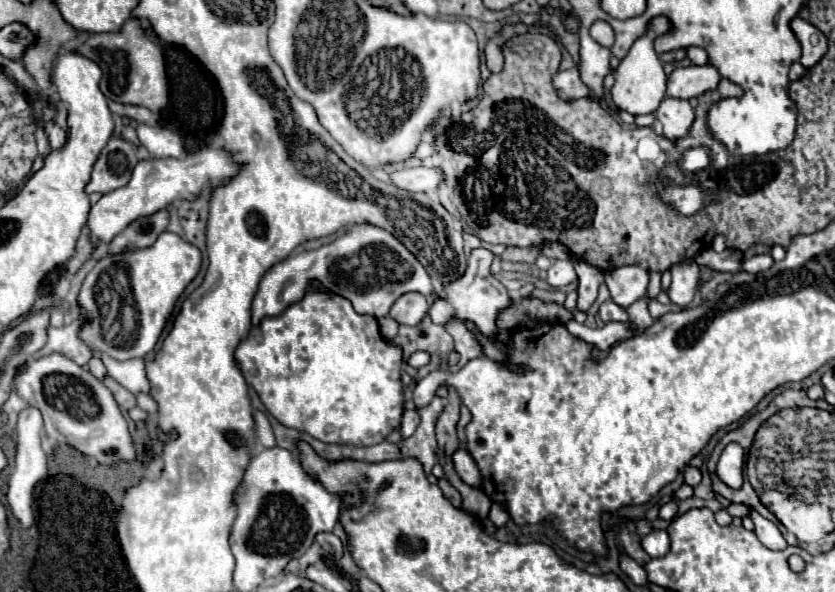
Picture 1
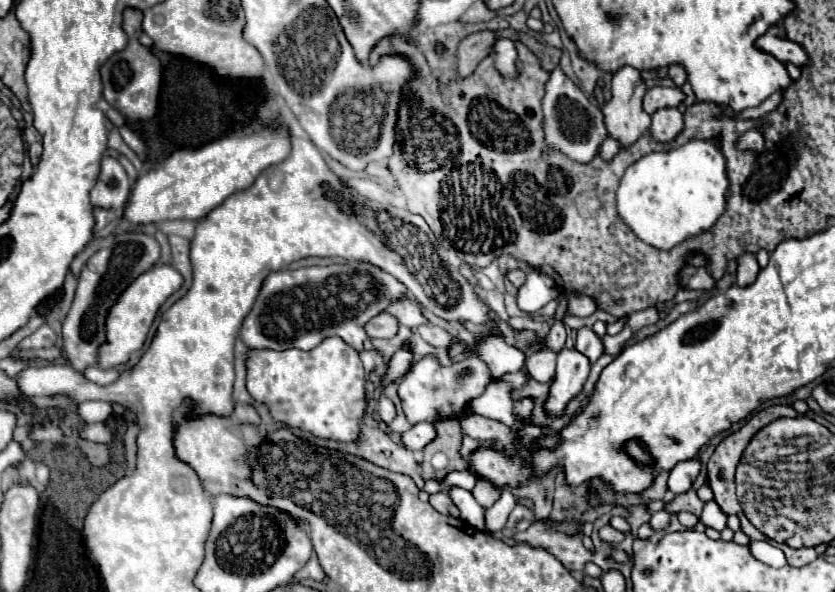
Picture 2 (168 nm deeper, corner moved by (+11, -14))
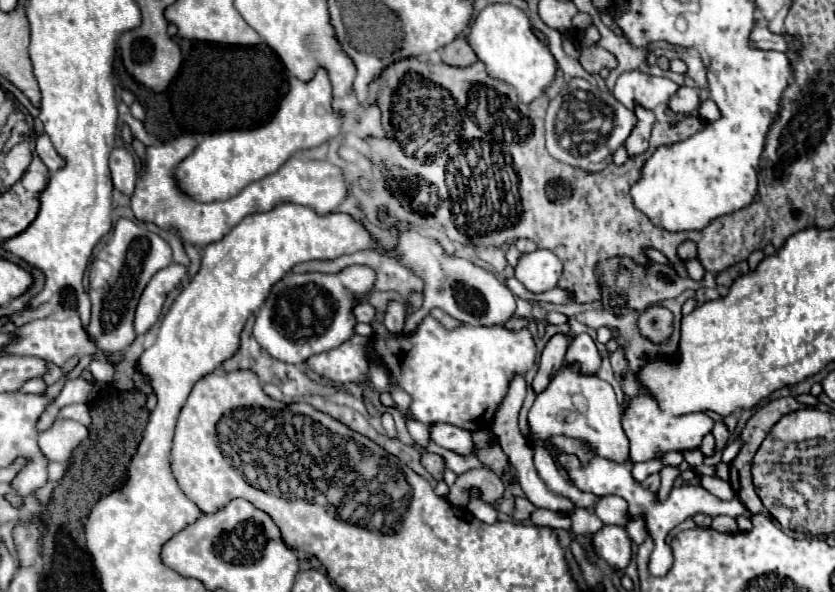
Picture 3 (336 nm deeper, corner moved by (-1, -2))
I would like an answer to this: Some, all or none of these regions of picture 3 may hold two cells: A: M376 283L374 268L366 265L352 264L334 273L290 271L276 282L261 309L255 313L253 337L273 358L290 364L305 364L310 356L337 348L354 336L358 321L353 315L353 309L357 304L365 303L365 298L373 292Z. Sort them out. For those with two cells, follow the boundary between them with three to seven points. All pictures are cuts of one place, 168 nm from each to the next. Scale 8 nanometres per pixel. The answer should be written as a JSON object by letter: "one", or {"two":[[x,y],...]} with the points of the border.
{"A":"one"}

